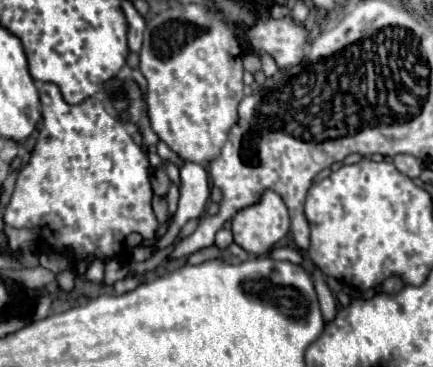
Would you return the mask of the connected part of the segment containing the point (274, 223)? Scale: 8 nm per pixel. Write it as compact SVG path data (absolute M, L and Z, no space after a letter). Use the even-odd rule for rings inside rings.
M270 189L262 191L258 203L240 209L232 219L234 243L250 255L266 255L288 231L288 209L282 197Z

